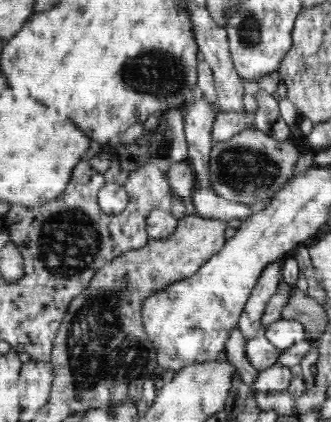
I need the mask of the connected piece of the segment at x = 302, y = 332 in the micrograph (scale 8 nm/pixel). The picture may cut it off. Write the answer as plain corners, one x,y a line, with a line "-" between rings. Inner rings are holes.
281,316
271,318
271,322
263,322
263,334
280,351
308,340
306,328
303,324
297,320
285,320

